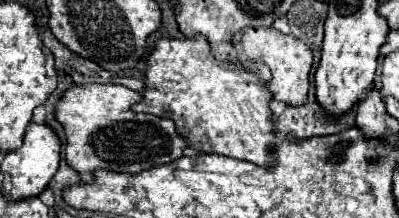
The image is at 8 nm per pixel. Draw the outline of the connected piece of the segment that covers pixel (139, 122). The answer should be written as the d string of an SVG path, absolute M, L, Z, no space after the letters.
M83 84L83 86L73 86L71 90L67 90L55 108L55 116L63 124L65 134L67 134L67 148L65 148L67 164L79 174L95 174L95 170L139 174L153 166L179 160L183 156L183 150L187 148L187 140L175 130L175 122L167 118L151 116L151 114L133 112L131 106L141 100L143 96L139 92L133 92L127 86L115 86L115 84L107 84L107 86Z

